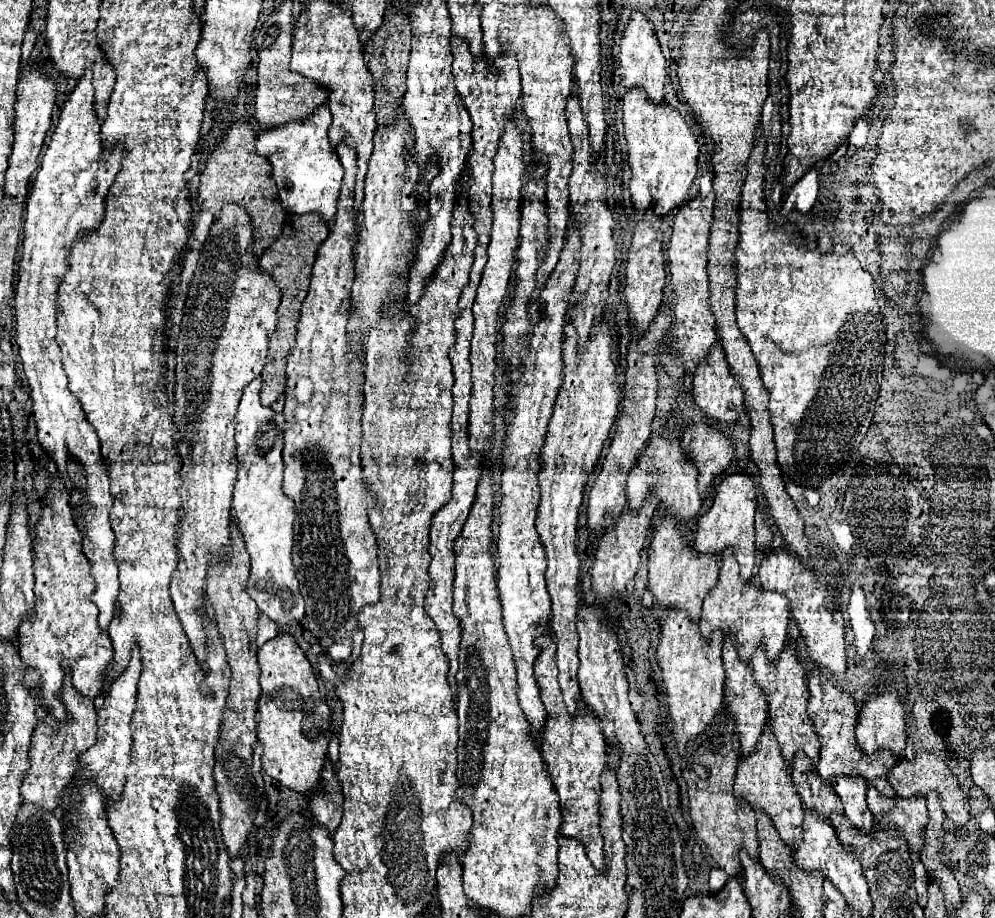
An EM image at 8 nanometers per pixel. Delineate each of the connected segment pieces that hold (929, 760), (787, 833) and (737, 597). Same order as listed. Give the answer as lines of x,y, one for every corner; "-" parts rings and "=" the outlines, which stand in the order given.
922,750
922,752
914,752
914,760
900,760
888,770
888,782
896,790
896,795
902,798
916,796
916,794
928,794
930,790
936,790
940,794
940,802
942,802
946,816
952,818
954,824
962,826
970,820
970,804
968,804
966,792
962,790
958,778
950,772
948,764
934,752
=
766,720
764,732
760,734
760,744
756,744
756,752
748,754
738,764
734,794
740,798
746,798
752,806
766,812
772,818
776,830
780,832
780,838
784,838
790,850
794,850
802,838
804,810
802,810
800,798
796,796
790,768
792,768
790,764
784,764
784,758
780,756
780,746
776,744
776,736
772,736
772,728
768,728
768,720
=
724,548
722,552
722,568
716,586
708,592
702,606
700,616
700,632
708,638
714,630
722,630
724,634
734,634
738,642
738,654
742,660
750,660
758,644
764,646
768,660
776,662
788,630
788,600
780,596
780,592
766,592
760,586
754,586
750,580
740,576
738,560
734,558
732,548

